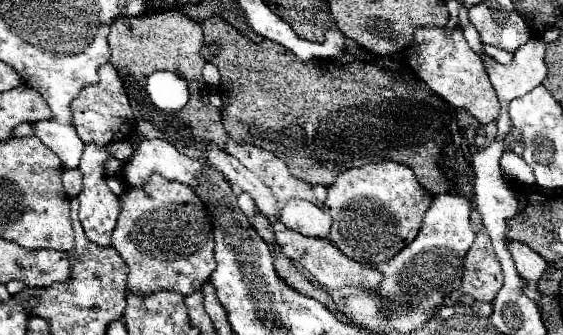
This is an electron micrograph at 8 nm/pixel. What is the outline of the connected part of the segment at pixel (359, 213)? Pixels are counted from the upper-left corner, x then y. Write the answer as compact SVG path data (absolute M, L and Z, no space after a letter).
M382 161L348 169L328 187L328 199L322 205L332 217L330 241L358 263L386 263L400 253L422 227L422 217L432 203L432 195L420 187L414 171L394 161Z

